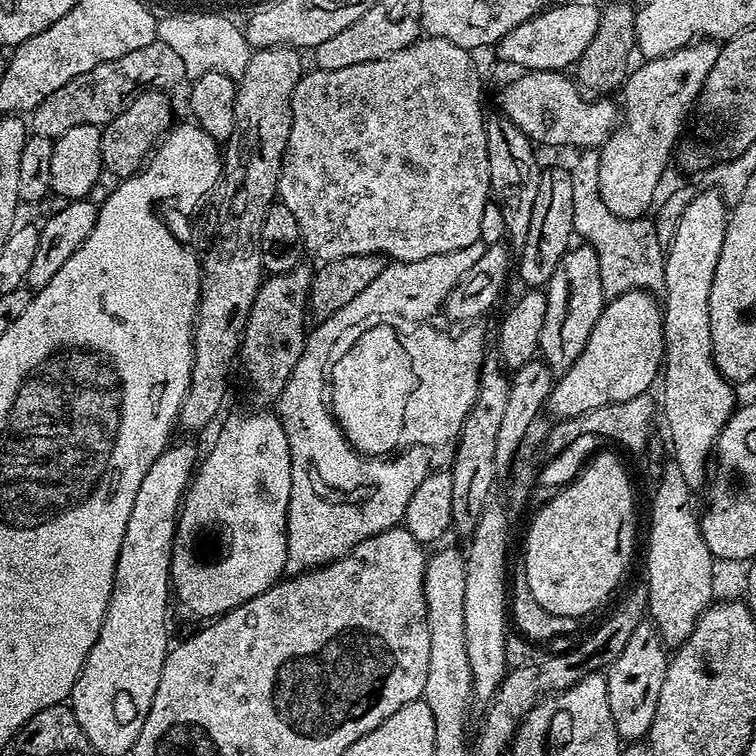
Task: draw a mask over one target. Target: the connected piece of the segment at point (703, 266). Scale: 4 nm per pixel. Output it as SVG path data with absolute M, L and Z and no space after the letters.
M715 190L709 192L700 192L695 197L689 199L686 210L682 214L682 218L678 222L678 226L674 230L674 238L667 245L665 262L665 286L662 293L662 311L664 314L664 359L666 363L662 368L662 384L664 380L664 408L662 404L662 416L664 412L664 424L668 427L668 436L672 439L672 456L671 459L678 466L678 470L682 470L682 474L686 478L689 488L693 490L703 489L706 484L706 473L710 468L710 457L713 455L716 447L716 440L720 437L720 432L726 426L726 422L731 418L733 412L738 407L736 396L732 393L733 385L718 370L718 366L714 362L714 354L712 353L712 343L710 342L710 286L714 286L714 270L718 270L718 254L722 254L722 242L726 238L726 230L728 229L728 217L730 215L729 205L724 203L723 196Z

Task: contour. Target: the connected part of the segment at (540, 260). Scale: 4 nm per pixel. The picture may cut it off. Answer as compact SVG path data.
M549 168L541 175L534 214L530 217L530 231L526 234L526 242L521 245L518 254L518 276L520 272L521 282L529 289L540 290L547 286L554 270L558 270L558 262L562 262L573 243L573 199L574 182L571 172L562 168Z

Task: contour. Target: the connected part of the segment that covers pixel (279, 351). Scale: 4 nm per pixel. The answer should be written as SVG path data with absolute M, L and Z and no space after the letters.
M302 262L294 270L282 275L269 275L260 285L254 306L248 315L241 340L240 366L254 386L254 394L260 402L274 402L279 399L298 358L301 357L307 340L308 298L312 285L313 269Z

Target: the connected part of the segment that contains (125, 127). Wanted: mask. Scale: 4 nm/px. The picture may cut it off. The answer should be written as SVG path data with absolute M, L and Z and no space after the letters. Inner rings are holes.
M160 90L144 92L118 118L103 125L100 141L102 142L103 171L115 178L135 176L145 163L146 157L163 141L173 127L172 104Z

